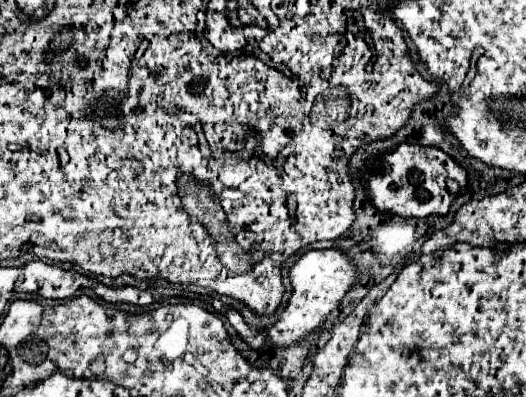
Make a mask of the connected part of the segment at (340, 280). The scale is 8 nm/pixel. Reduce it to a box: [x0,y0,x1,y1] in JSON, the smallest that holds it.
[269,248,355,346]

